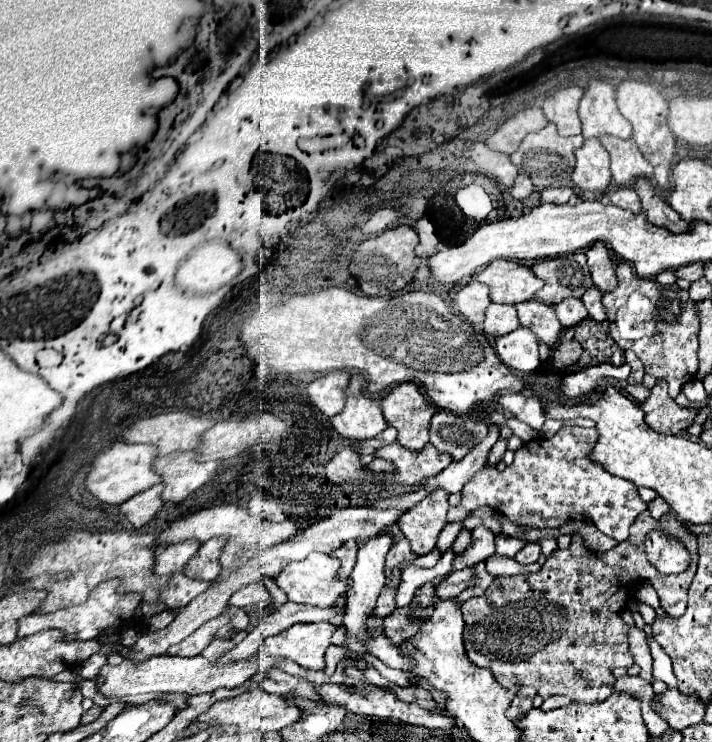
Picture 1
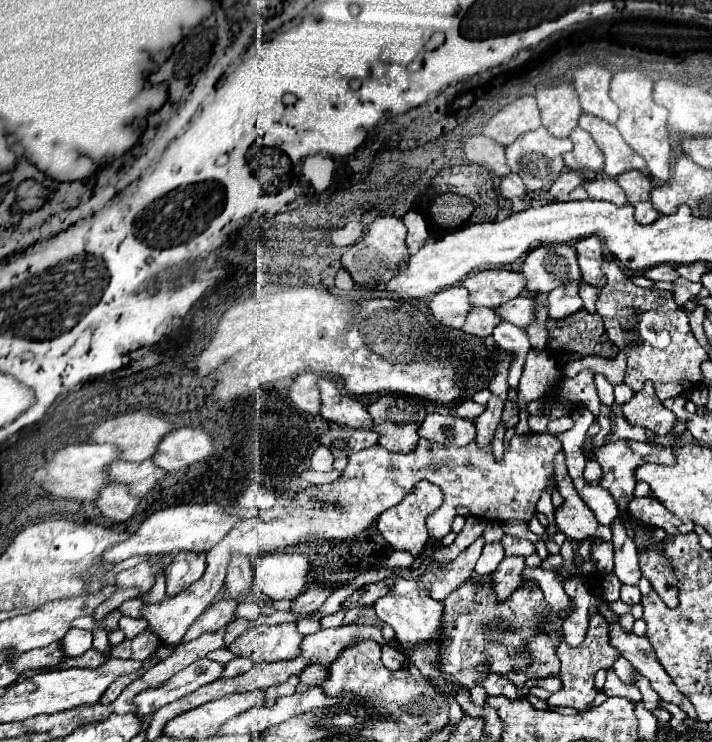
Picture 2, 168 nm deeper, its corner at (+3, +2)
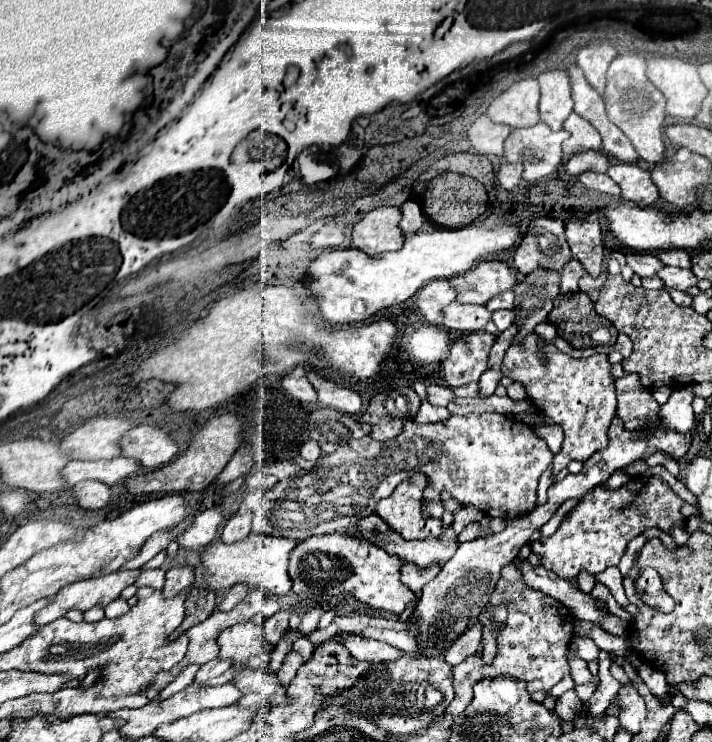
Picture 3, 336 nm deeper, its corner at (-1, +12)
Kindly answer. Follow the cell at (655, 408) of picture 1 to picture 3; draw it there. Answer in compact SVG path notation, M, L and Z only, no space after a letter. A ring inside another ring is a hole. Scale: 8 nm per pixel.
M626 374L614 380L618 394L618 410L616 416L624 422L626 430L636 430L646 424L646 420L658 418L658 402L652 394L638 382L638 376Z

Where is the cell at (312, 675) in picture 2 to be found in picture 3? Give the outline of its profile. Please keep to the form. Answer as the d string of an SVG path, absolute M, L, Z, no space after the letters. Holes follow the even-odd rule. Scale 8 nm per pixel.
M298 638L298 640L294 640L294 642L292 642L292 650L294 650L294 652L298 652L304 660L308 660L308 658L312 658L314 646L310 644L310 640L308 640L308 638Z

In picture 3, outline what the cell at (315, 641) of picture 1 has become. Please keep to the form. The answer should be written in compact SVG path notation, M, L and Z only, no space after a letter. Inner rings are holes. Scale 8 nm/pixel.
M242 622L218 634L218 658L232 660L244 668L264 668L270 660L272 648L264 640L262 628L254 622Z

